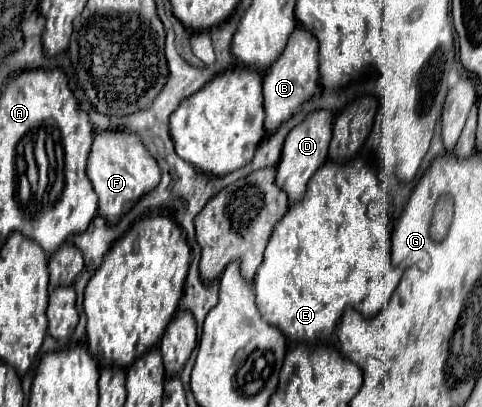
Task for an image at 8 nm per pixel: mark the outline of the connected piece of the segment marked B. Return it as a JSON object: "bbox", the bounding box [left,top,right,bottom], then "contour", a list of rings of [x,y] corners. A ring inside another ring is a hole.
{"bbox":[262,26,318,134],"contour":[[[300,26],[290,36],[290,42],[286,44],[286,50],[282,52],[282,58],[266,70],[262,80],[262,94],[264,94],[264,130],[266,134],[272,134],[280,128],[282,122],[292,118],[298,108],[318,90],[318,42],[306,34]]]}

